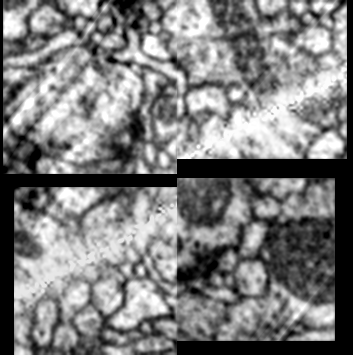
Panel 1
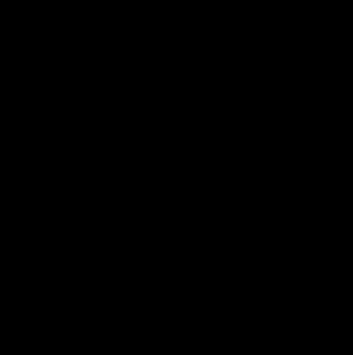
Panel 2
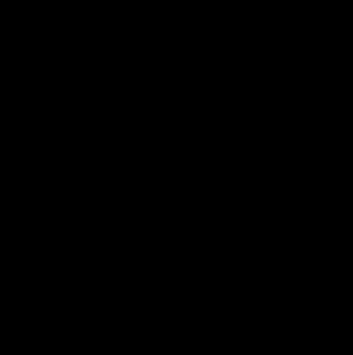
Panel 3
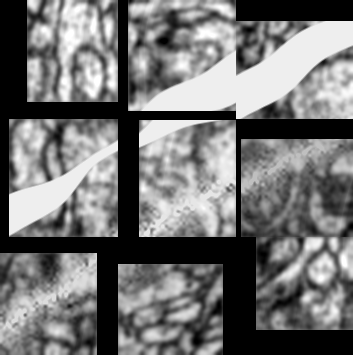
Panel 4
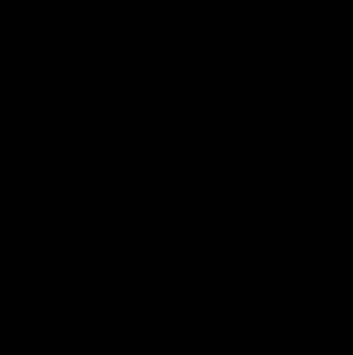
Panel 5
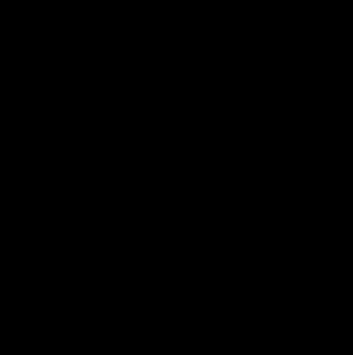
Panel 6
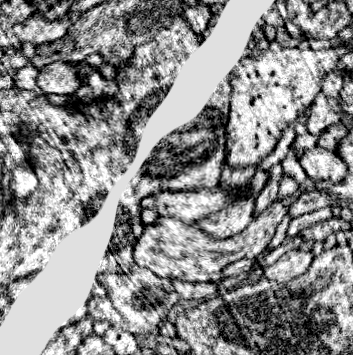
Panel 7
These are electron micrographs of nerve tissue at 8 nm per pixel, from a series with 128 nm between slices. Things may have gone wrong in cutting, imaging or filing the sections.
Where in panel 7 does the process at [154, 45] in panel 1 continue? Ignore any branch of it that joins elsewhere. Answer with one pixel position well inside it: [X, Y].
[133, 301]

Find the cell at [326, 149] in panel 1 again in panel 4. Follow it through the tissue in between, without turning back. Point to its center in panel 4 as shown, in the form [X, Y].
[347, 164]

